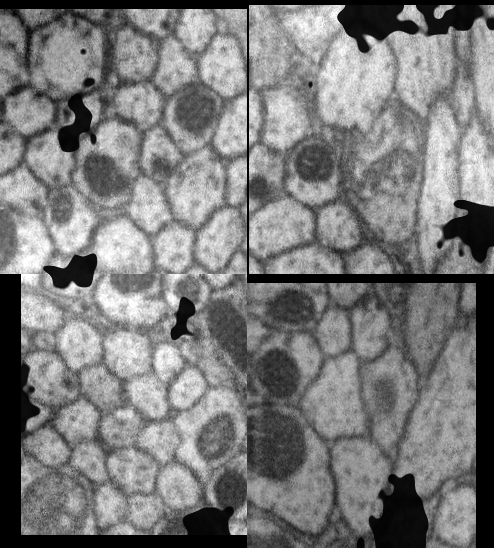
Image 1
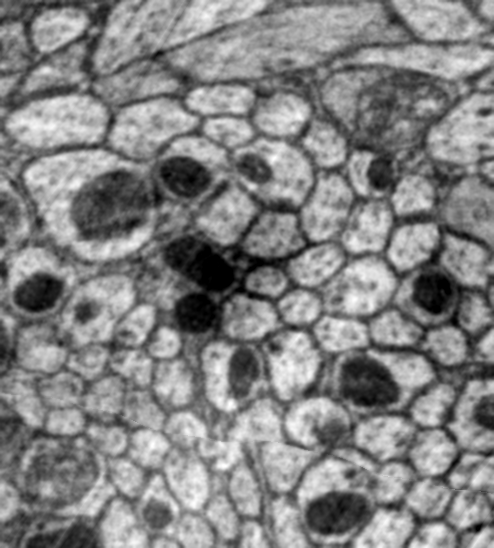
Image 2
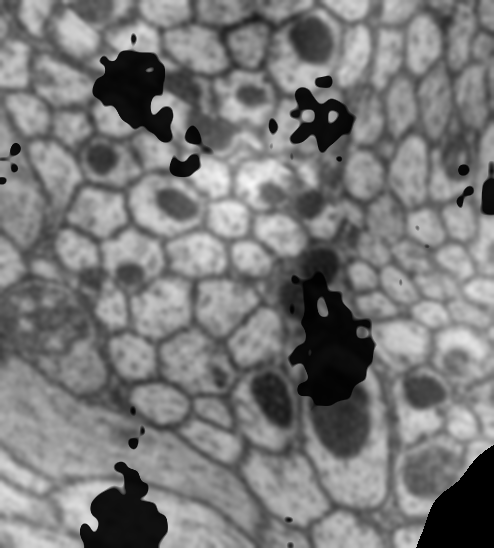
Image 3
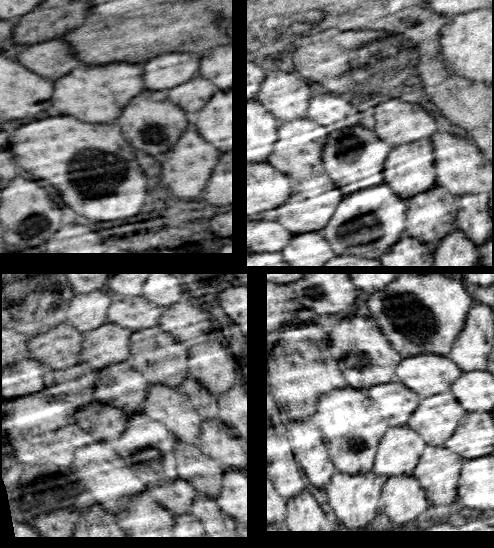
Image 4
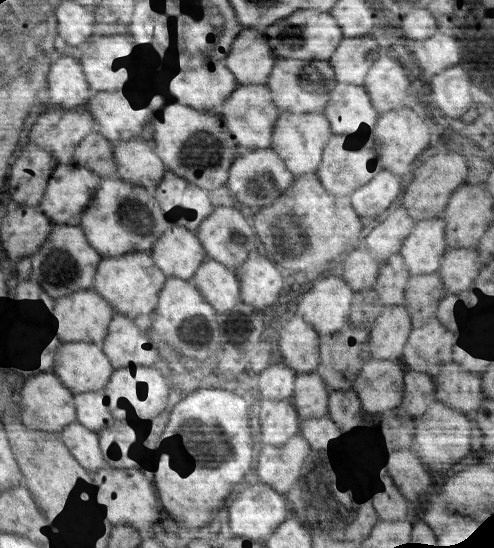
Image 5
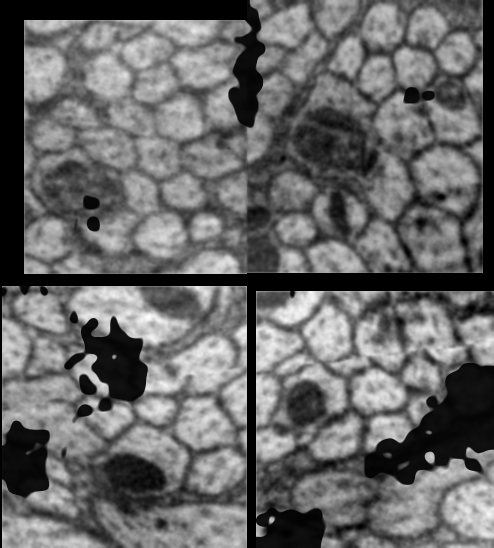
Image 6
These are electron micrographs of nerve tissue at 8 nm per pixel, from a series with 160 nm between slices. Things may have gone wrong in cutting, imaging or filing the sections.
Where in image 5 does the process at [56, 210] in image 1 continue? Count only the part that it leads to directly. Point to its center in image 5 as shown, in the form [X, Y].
[257, 177]

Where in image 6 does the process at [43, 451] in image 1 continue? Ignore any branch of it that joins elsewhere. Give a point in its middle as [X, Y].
[151, 88]

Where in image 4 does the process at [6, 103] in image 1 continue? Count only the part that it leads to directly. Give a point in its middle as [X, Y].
[478, 391]

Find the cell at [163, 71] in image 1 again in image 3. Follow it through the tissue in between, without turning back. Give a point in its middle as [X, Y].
[70, 130]

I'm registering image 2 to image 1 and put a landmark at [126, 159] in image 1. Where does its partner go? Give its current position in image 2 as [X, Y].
[388, 369]

